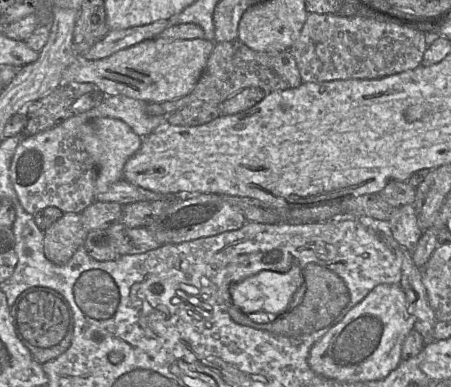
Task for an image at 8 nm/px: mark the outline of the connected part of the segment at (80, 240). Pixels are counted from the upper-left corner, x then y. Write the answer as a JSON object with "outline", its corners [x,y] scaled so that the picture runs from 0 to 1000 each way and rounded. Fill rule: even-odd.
{"outline":[[[142,550],[100,597],[98,656],[124,685],[144,685],[169,646],[186,630],[195,597],[177,550]]]}

